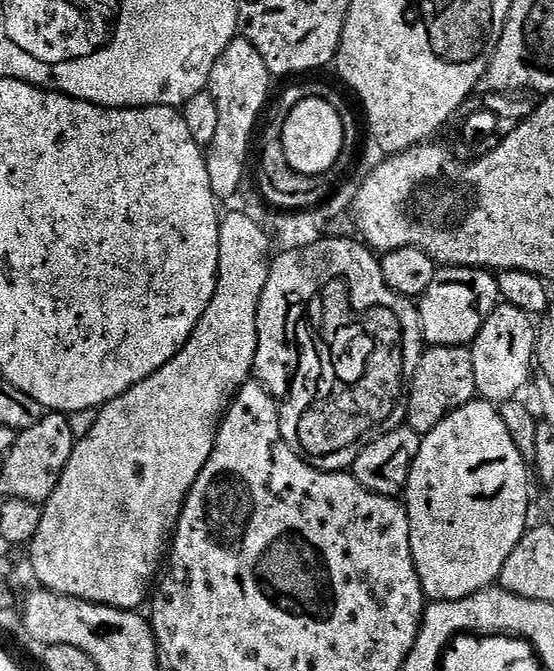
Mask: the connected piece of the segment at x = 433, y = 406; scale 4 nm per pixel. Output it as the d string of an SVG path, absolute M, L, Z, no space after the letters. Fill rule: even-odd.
M432 346L427 349L415 365L416 377L412 380L412 393L406 396L408 402L407 427L411 431L427 434L436 428L452 412L457 412L462 406L471 404L477 399L476 375L474 374L474 358L472 349L468 346Z

